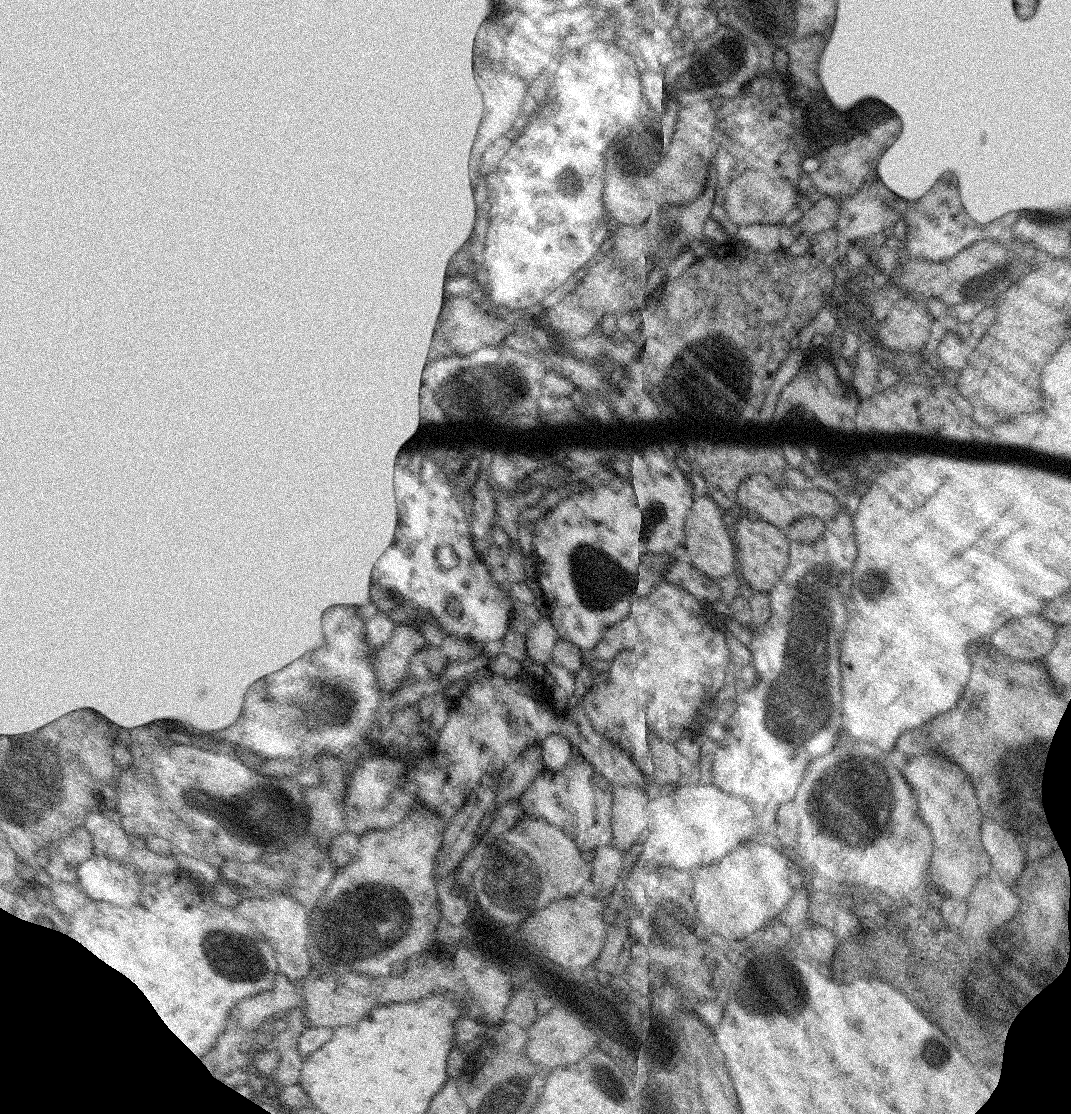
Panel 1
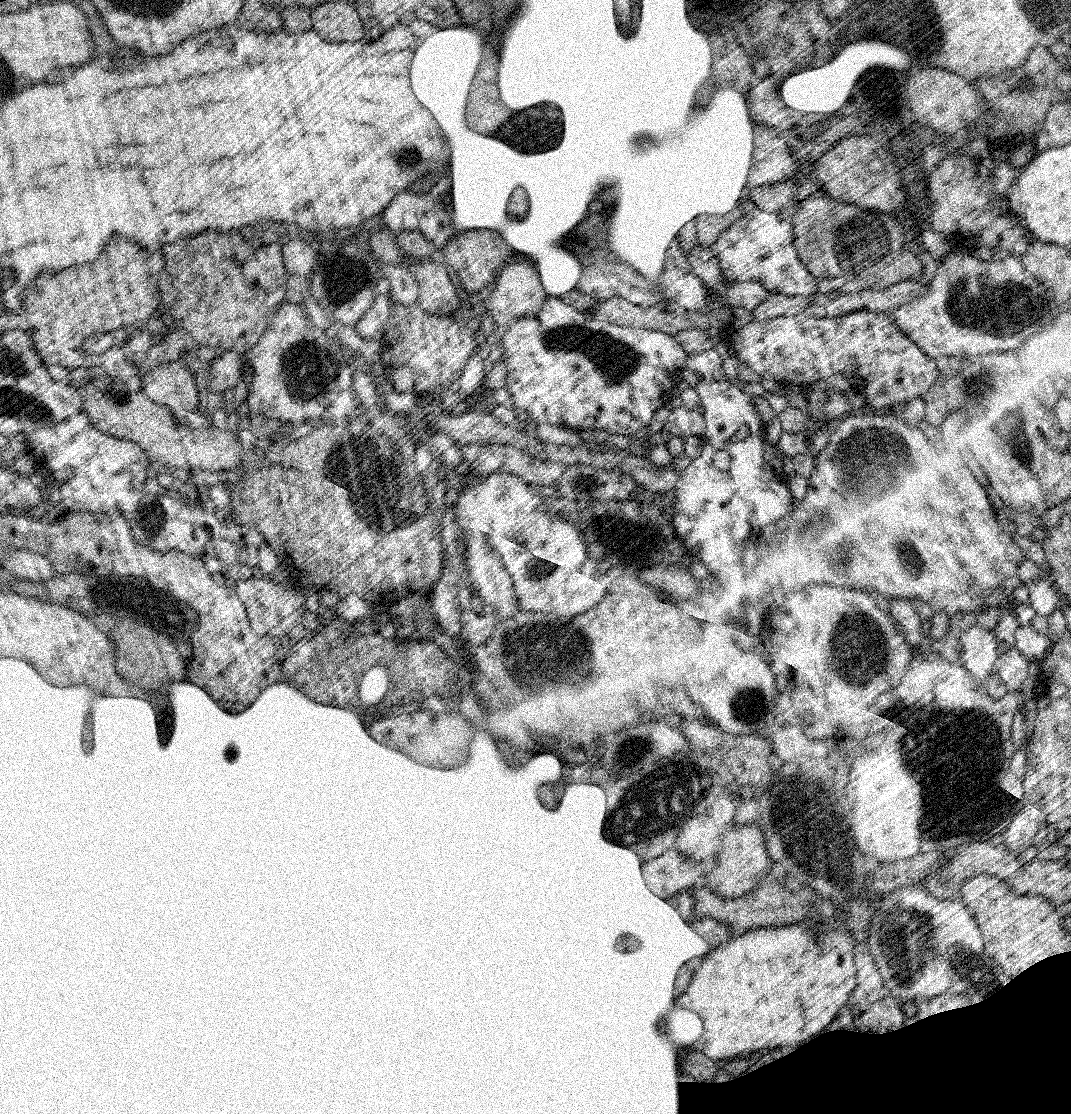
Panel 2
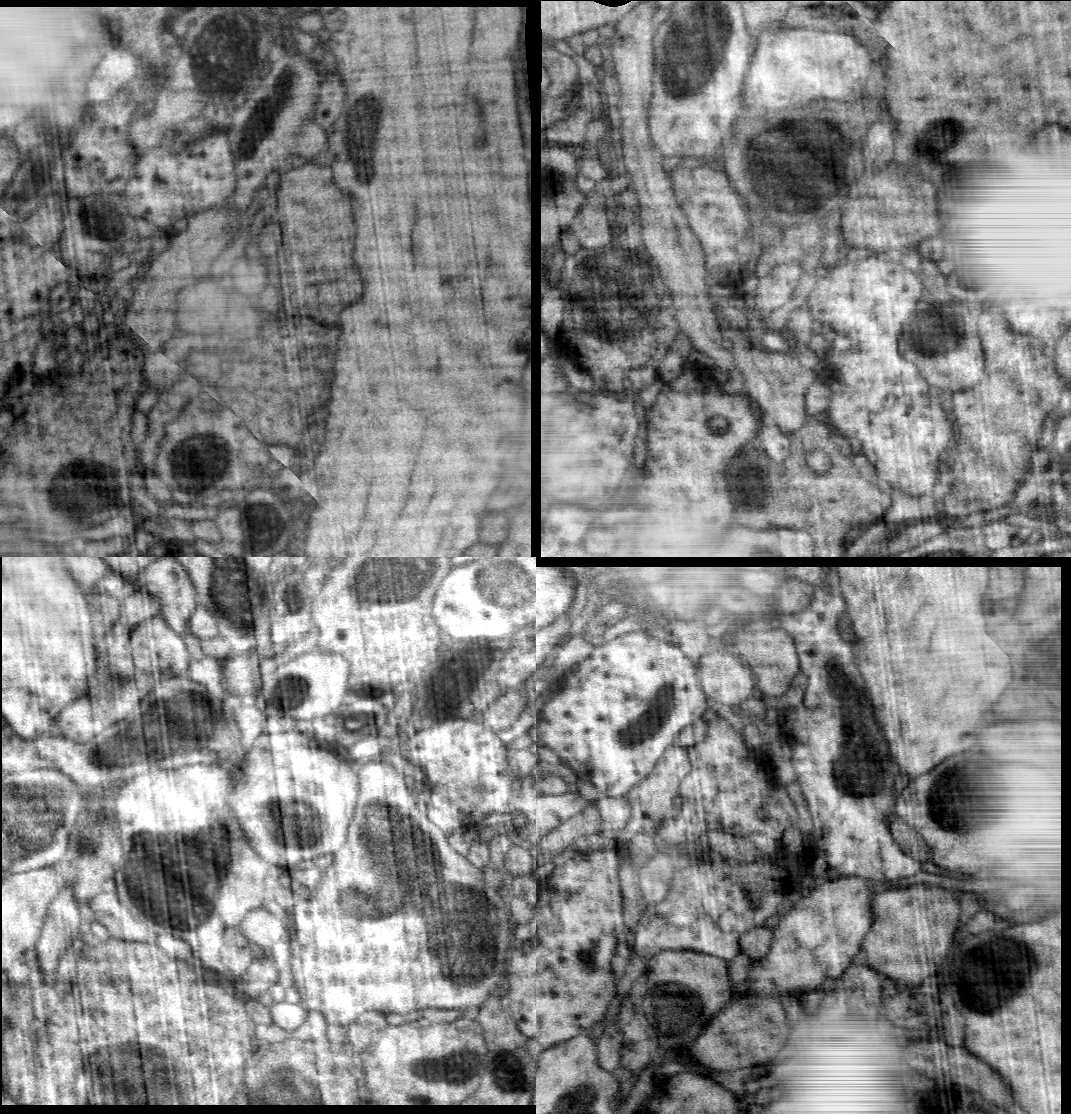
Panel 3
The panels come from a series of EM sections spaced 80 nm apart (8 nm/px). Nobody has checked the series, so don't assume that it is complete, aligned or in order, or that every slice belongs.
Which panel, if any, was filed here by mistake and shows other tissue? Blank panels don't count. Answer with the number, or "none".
none

